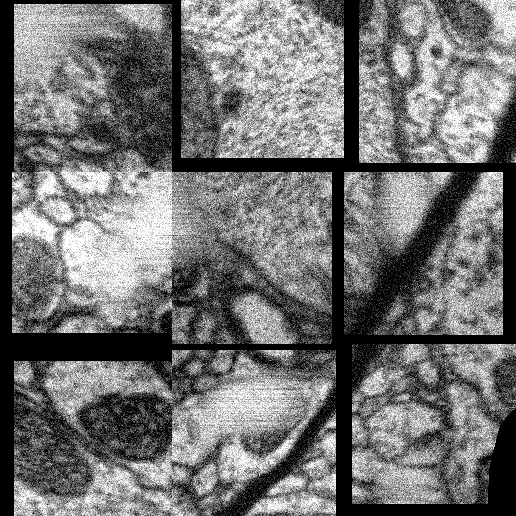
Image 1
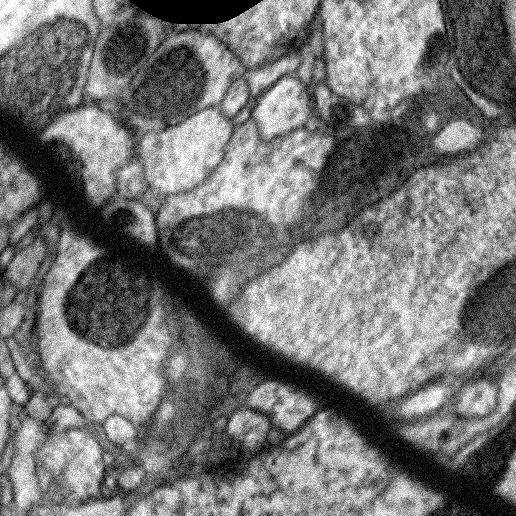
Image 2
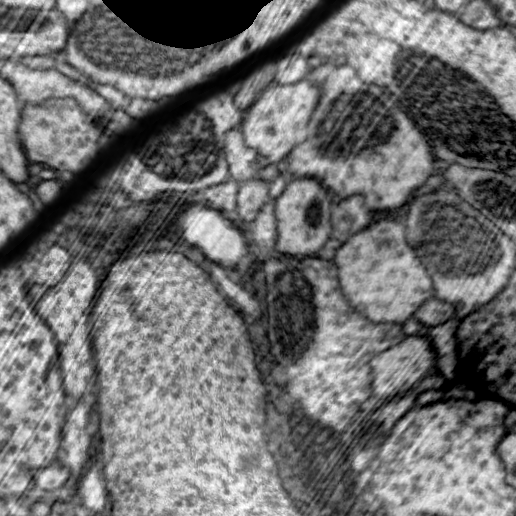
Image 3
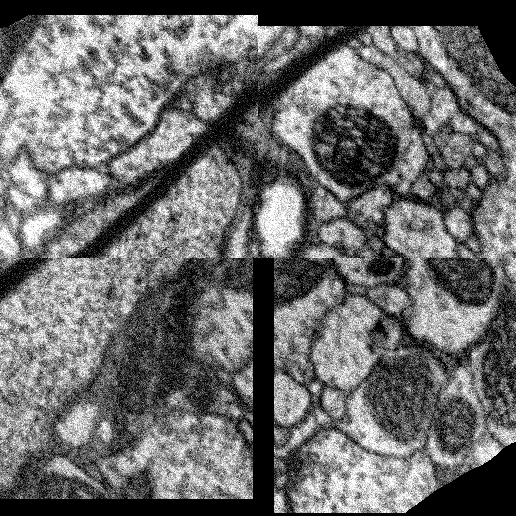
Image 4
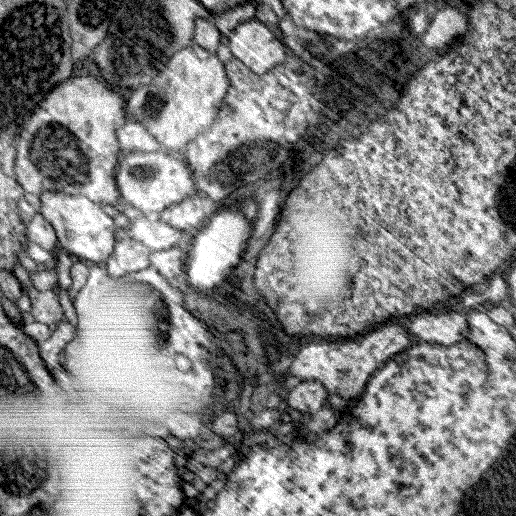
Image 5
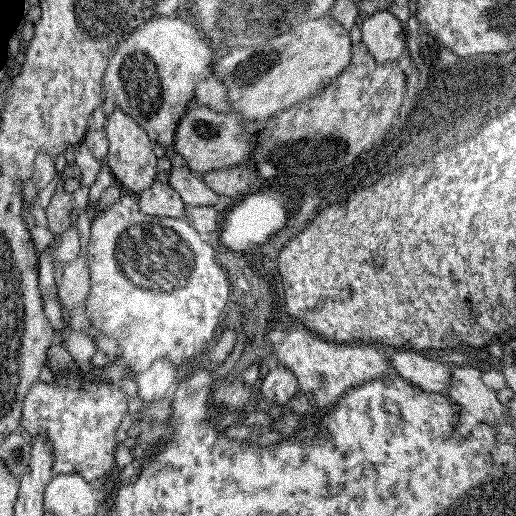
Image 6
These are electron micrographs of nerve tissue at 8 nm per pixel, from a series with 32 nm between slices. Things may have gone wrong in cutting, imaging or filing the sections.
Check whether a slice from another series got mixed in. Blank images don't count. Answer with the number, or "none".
none

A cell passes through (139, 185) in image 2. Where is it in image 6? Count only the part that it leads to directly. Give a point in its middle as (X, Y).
(209, 92)

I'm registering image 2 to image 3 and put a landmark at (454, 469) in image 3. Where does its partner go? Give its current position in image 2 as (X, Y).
(381, 36)

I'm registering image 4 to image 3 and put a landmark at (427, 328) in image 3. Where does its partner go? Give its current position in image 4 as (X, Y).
(318, 404)

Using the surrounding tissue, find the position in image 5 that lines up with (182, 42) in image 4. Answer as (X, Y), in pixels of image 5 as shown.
(333, 465)

